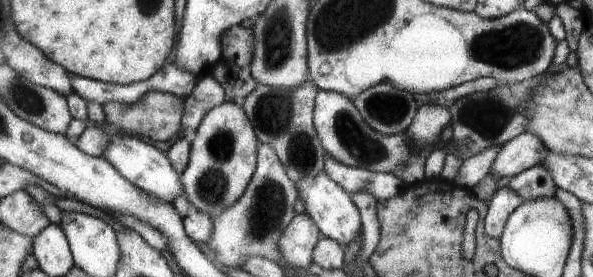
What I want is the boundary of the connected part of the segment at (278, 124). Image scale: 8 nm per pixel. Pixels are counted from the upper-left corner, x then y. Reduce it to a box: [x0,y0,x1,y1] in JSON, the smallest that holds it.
[243,79,327,183]

